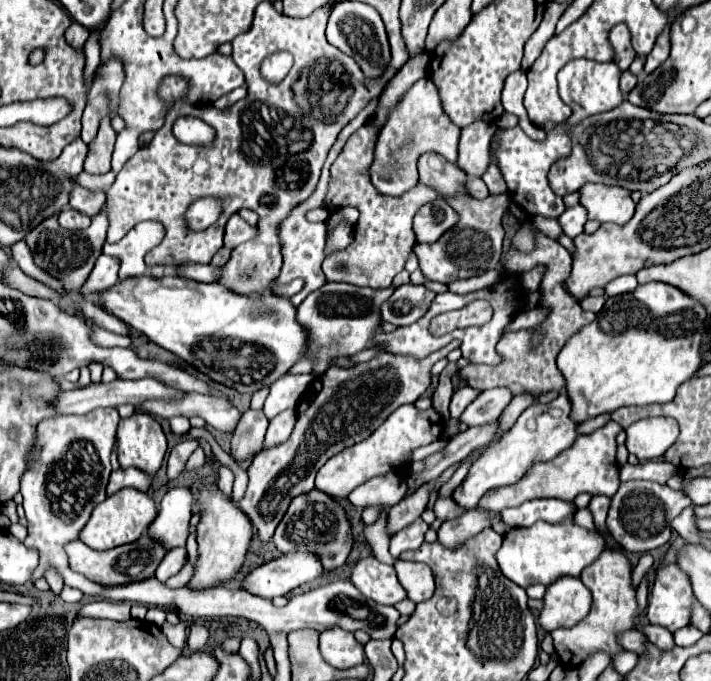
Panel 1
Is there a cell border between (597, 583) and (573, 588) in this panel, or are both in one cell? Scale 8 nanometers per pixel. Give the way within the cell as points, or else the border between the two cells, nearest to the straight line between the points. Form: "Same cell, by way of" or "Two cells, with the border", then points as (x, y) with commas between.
Two cells, with the border (551, 633), (561, 628), (572, 628), (589, 614), (592, 594), (580, 578)

